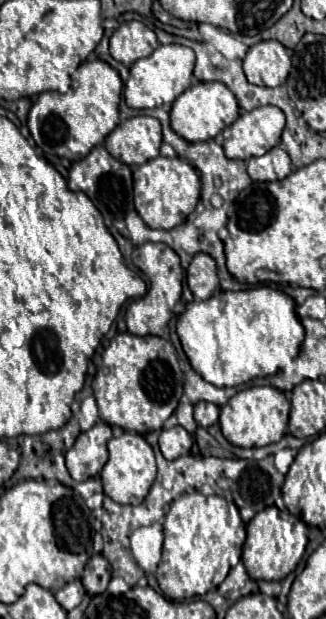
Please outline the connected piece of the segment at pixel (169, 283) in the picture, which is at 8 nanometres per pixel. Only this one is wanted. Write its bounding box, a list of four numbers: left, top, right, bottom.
[126,242,182,336]

